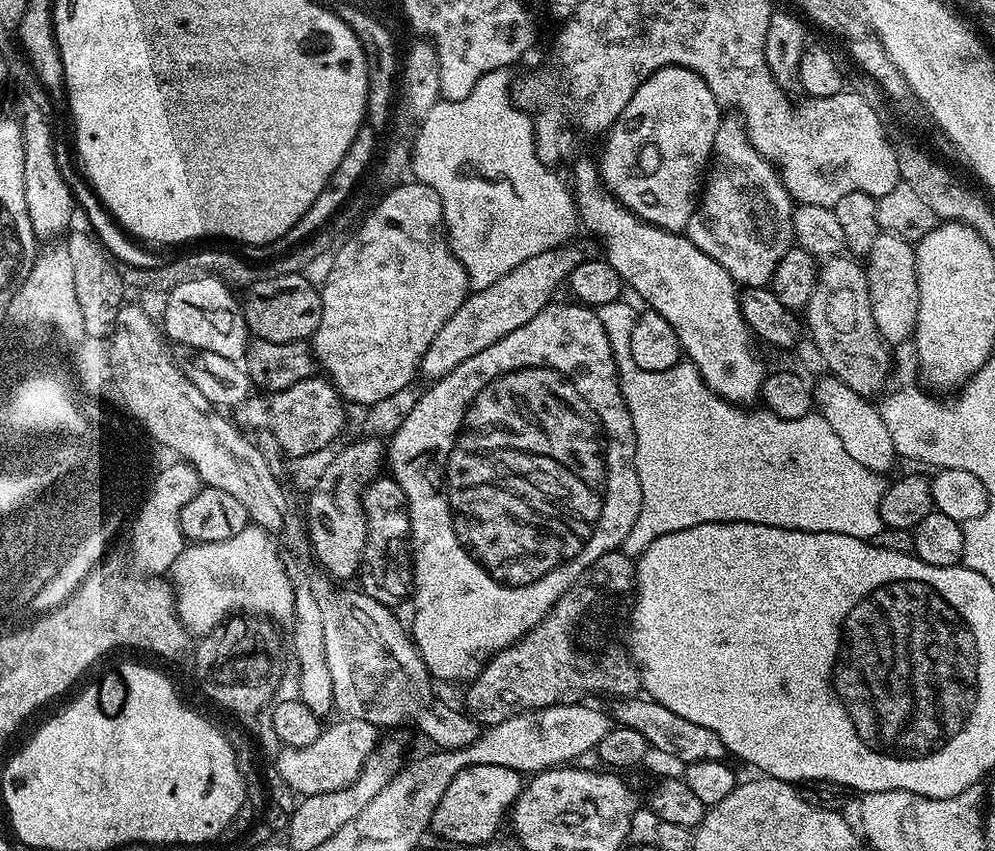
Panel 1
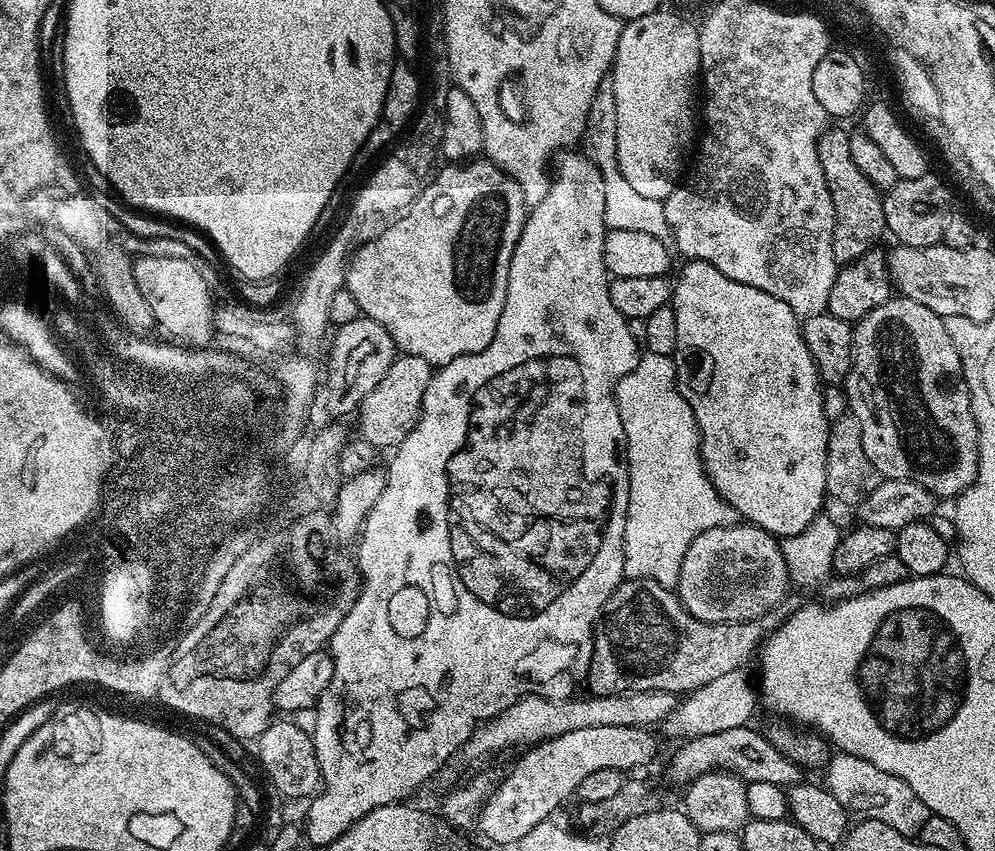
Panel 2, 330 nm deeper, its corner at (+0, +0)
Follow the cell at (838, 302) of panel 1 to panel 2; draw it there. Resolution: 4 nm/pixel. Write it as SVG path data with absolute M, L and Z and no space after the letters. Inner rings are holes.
M896 294L891 300L882 302L870 314L855 321L852 329L852 365L850 374L843 382L844 395L848 397L848 412L858 418L858 426L862 426L862 450L866 450L866 458L875 466L877 473L885 480L913 480L937 498L949 496L955 498L971 486L978 470L978 434L976 419L972 413L972 397L968 395L968 384L964 381L964 367L960 361L958 350L954 346L954 338L950 338L950 330L946 330L944 317L934 314L930 306L922 306L922 302L914 302L910 298Z

